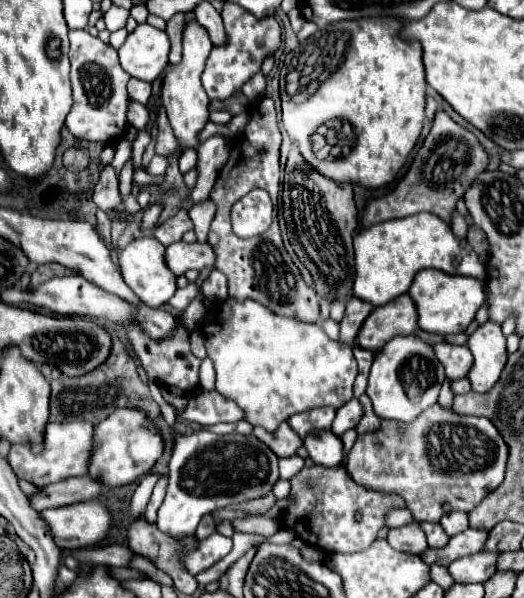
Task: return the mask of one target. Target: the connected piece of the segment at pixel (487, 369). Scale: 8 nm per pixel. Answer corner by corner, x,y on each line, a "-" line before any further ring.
486,321
468,339
468,349
474,355
474,365
468,373
472,391
486,393
498,379
506,365
506,337
500,323

